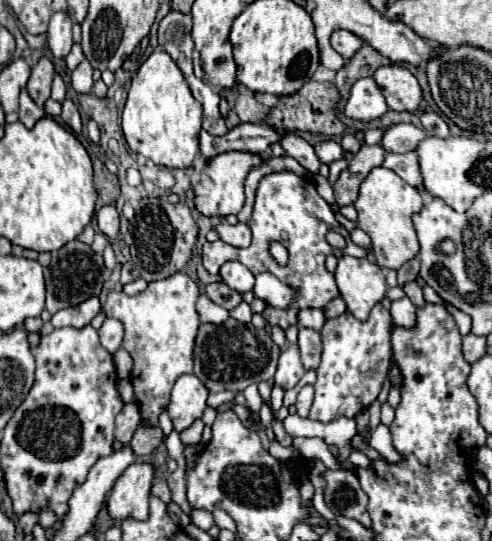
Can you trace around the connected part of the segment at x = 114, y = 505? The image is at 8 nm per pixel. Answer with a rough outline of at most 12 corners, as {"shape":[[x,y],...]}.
{"shape":[[132,463],[106,501],[110,517],[148,519],[150,463]]}

